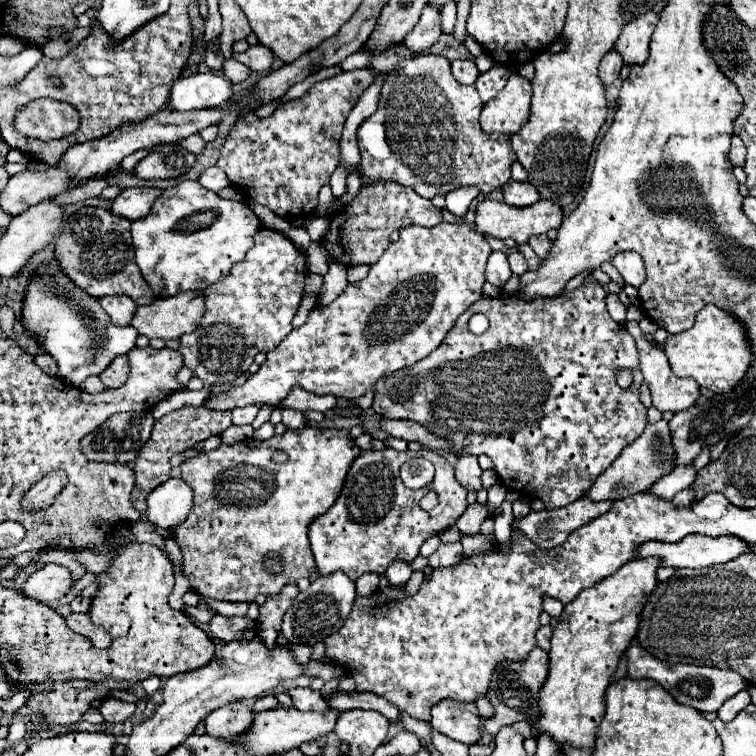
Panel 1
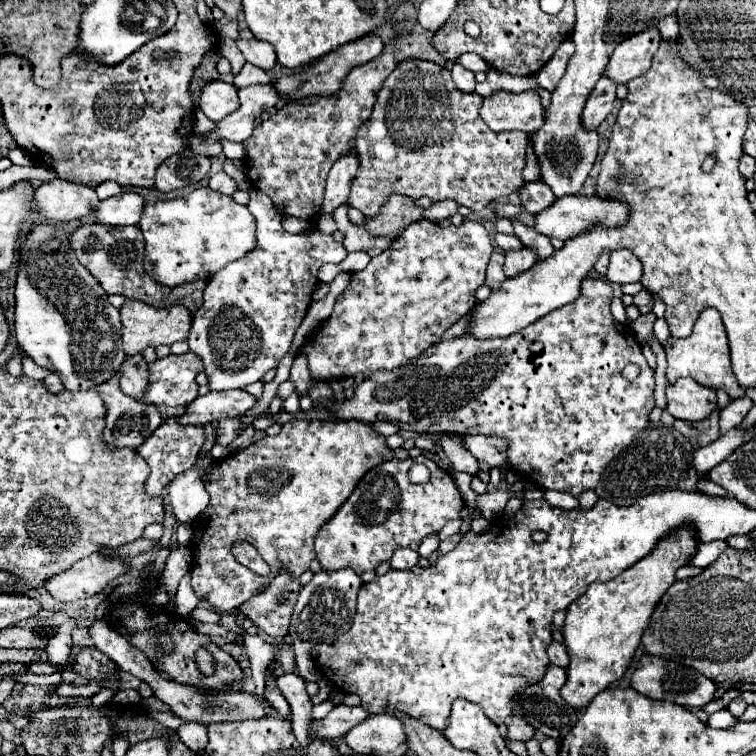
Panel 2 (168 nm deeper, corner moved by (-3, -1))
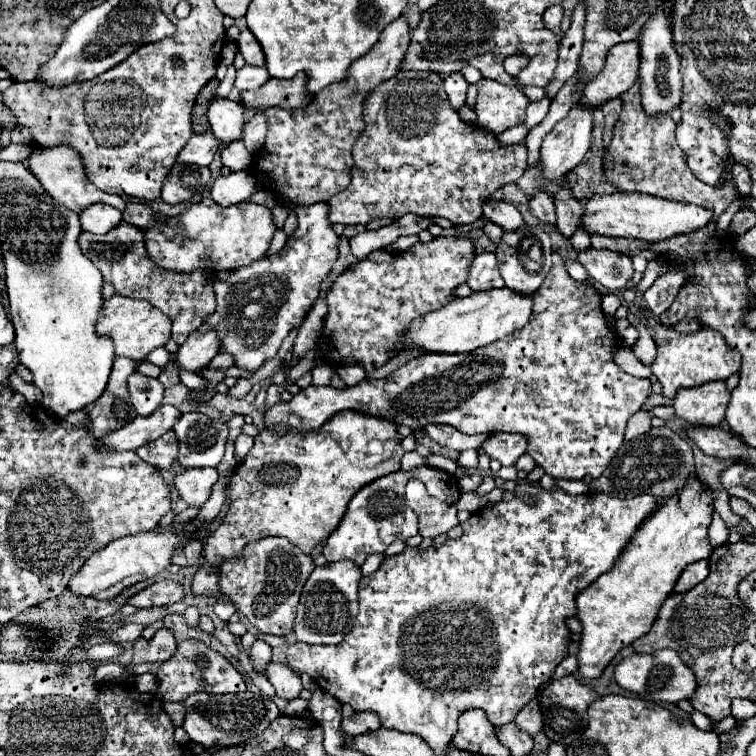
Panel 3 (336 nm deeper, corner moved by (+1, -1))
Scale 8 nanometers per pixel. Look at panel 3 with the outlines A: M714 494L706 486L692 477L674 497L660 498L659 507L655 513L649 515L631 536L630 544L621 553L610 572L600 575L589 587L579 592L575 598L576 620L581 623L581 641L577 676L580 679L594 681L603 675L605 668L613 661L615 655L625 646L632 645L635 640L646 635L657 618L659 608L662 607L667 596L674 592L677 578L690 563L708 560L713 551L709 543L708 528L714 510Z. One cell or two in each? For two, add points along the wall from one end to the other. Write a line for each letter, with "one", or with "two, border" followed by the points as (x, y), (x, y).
A: one

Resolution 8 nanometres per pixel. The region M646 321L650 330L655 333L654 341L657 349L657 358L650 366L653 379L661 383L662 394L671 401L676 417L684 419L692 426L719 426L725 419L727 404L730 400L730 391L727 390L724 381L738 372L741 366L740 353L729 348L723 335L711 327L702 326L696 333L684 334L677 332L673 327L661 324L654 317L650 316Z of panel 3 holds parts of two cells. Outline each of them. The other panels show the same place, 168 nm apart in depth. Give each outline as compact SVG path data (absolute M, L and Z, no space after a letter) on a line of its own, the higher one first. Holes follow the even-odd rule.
M654 317L646 319L648 327L655 333L657 358L650 366L653 379L662 386L662 394L670 401L675 398L678 389L700 387L705 383L725 381L738 372L741 366L739 352L727 346L725 338L719 331L702 326L696 333L679 333L673 327L665 326Z
M724 381L678 389L671 400L676 417L692 426L717 427L724 421L730 391Z

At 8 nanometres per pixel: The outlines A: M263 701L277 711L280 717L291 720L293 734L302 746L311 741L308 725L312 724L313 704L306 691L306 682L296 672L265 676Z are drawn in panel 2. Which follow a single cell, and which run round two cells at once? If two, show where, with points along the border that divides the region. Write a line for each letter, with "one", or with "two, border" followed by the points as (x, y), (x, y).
A: two, border (277, 676), (276, 685), (286, 701), (289, 709), (289, 718)

